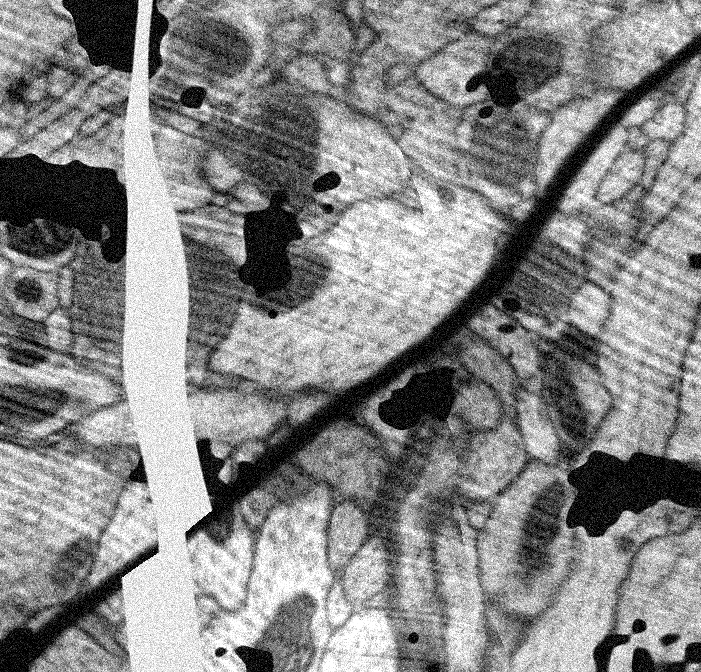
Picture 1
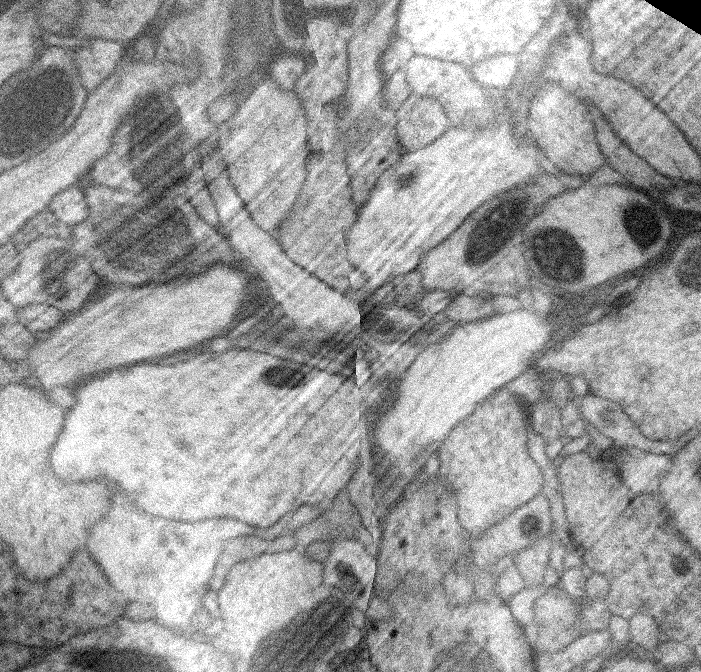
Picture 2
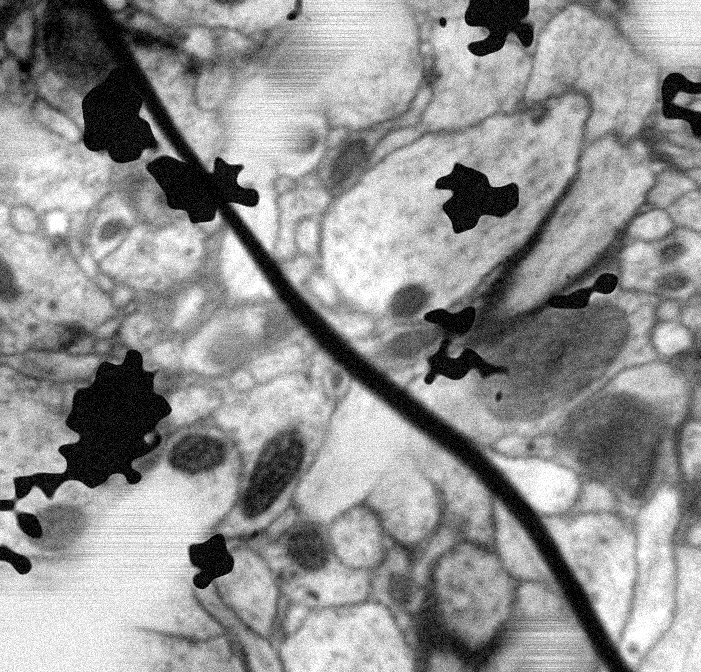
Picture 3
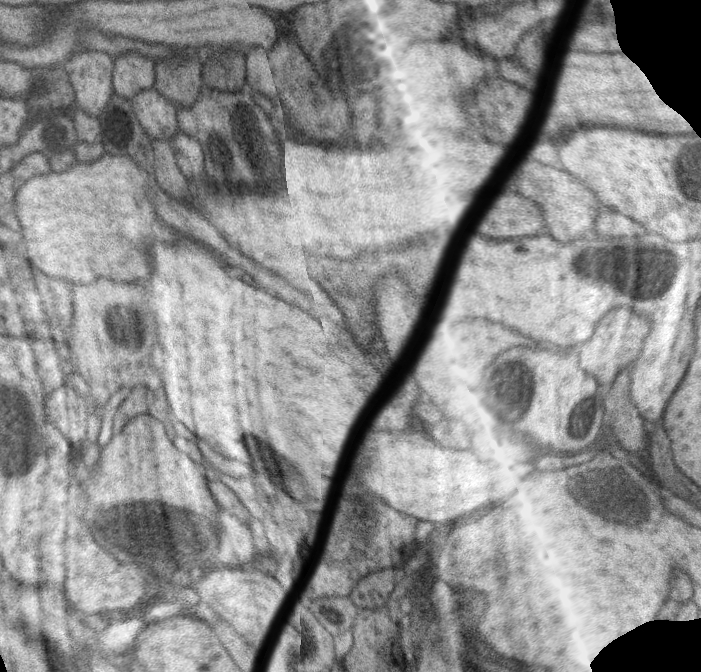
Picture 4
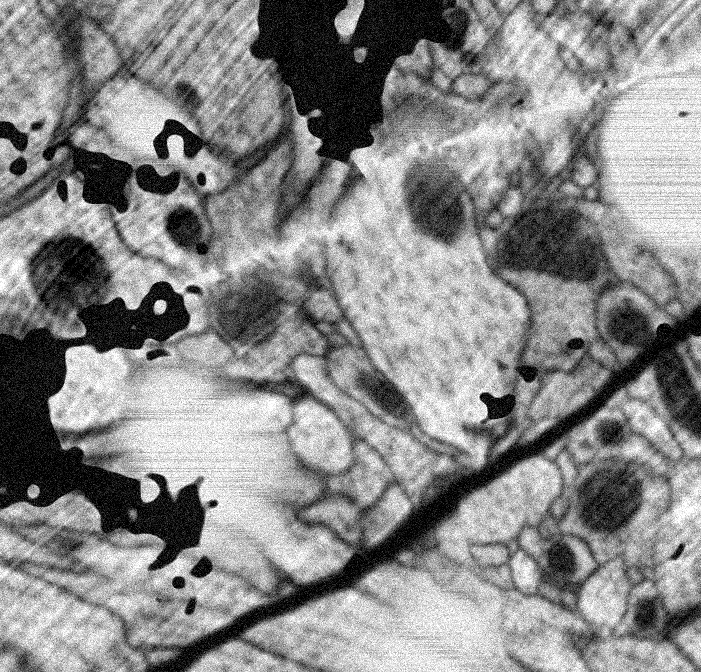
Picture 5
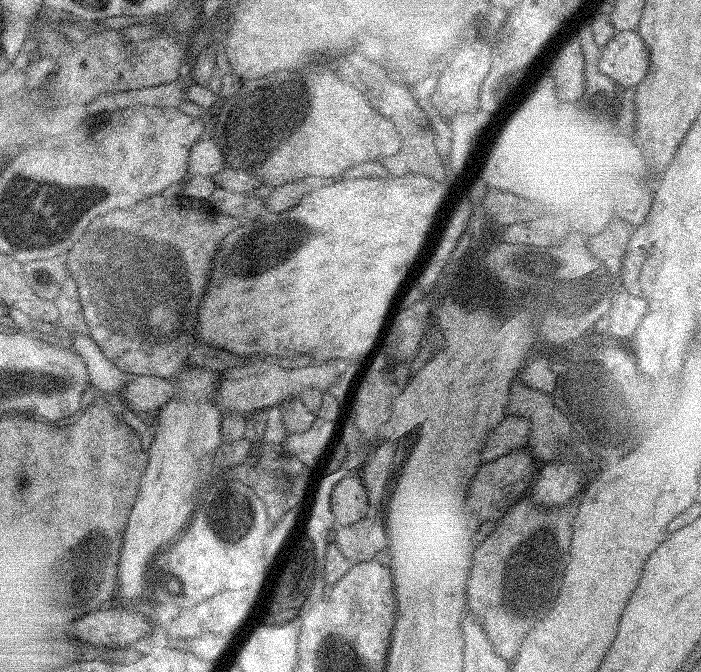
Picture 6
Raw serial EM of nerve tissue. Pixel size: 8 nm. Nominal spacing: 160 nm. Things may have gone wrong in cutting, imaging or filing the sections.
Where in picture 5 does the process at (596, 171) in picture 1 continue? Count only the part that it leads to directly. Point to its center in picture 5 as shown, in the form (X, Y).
(492, 498)

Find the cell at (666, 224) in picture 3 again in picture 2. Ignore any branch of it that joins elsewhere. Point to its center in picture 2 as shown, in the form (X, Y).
(42, 316)

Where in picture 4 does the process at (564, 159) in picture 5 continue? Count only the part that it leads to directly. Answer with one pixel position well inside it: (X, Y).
(236, 547)

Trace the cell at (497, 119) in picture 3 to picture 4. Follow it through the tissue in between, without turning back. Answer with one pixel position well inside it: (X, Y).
(249, 375)

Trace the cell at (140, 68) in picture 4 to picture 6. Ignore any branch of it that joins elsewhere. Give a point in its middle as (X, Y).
(632, 197)

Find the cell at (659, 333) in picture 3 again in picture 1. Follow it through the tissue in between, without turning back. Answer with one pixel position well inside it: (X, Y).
(590, 306)

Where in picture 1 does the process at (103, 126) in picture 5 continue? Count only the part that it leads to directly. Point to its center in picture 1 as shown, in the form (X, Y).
(147, 511)

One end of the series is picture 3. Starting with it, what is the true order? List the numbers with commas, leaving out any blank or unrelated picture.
3, 2, 4, 6, 1, 5

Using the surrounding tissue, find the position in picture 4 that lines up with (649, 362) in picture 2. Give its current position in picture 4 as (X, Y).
(510, 583)

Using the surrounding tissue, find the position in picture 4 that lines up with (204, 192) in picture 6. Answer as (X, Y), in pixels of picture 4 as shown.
(276, 547)

